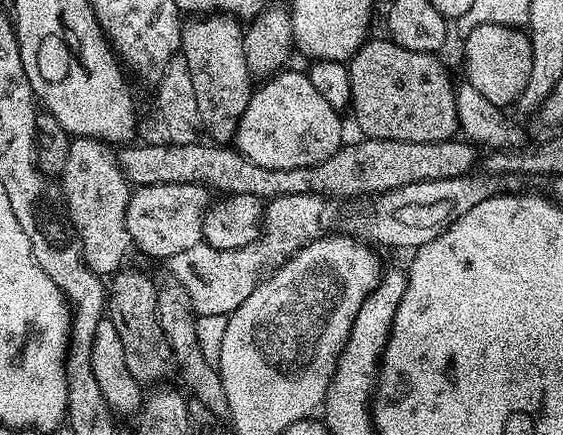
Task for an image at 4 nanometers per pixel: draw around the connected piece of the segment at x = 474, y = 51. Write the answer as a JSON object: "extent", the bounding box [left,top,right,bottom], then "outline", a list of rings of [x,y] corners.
{"extent":[463,25,532,107],"outline":[[[475,25],[464,34],[463,41],[468,84],[502,107],[516,102],[531,75],[532,43],[528,32],[511,25]]]}

